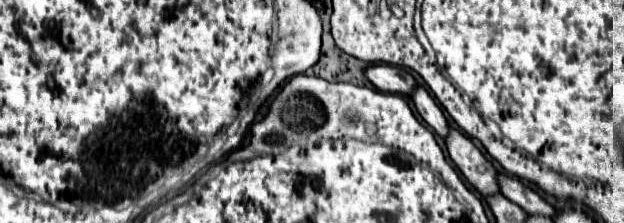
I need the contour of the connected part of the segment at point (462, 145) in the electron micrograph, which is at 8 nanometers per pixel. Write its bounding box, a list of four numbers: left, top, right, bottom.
[446,127,498,197]

